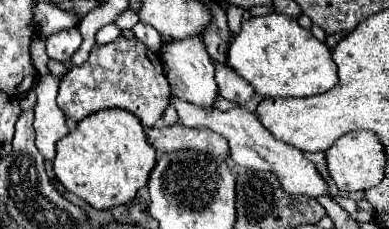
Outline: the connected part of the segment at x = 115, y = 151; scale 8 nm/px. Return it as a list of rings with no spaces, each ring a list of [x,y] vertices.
[[[102,109],[94,115],[82,119],[72,133],[62,137],[56,143],[56,157],[54,157],[54,175],[66,187],[66,191],[78,195],[94,209],[112,209],[116,205],[124,205],[132,201],[148,183],[148,175],[156,163],[156,149],[148,143],[144,127],[140,125],[138,117],[134,117],[126,109]]]

